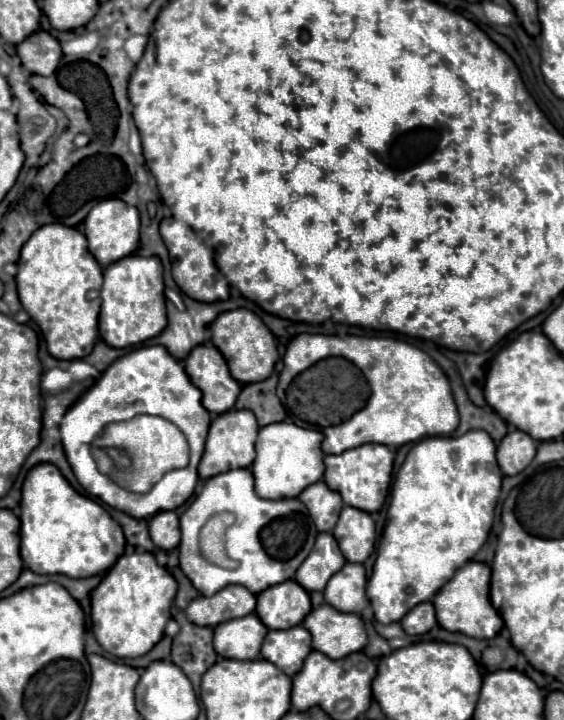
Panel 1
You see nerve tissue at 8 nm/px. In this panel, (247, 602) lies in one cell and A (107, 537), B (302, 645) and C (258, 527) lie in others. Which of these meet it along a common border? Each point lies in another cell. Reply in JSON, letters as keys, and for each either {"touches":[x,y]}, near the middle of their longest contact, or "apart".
{"A":"apart","B":"apart","C":{"touches":[226,586]}}

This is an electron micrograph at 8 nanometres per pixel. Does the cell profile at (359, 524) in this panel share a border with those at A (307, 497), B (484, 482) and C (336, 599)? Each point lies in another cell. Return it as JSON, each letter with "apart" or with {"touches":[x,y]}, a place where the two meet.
{"A":{"touches":[338,518]},"B":{"touches":[376,546]},"C":{"touches":[355,562]}}

